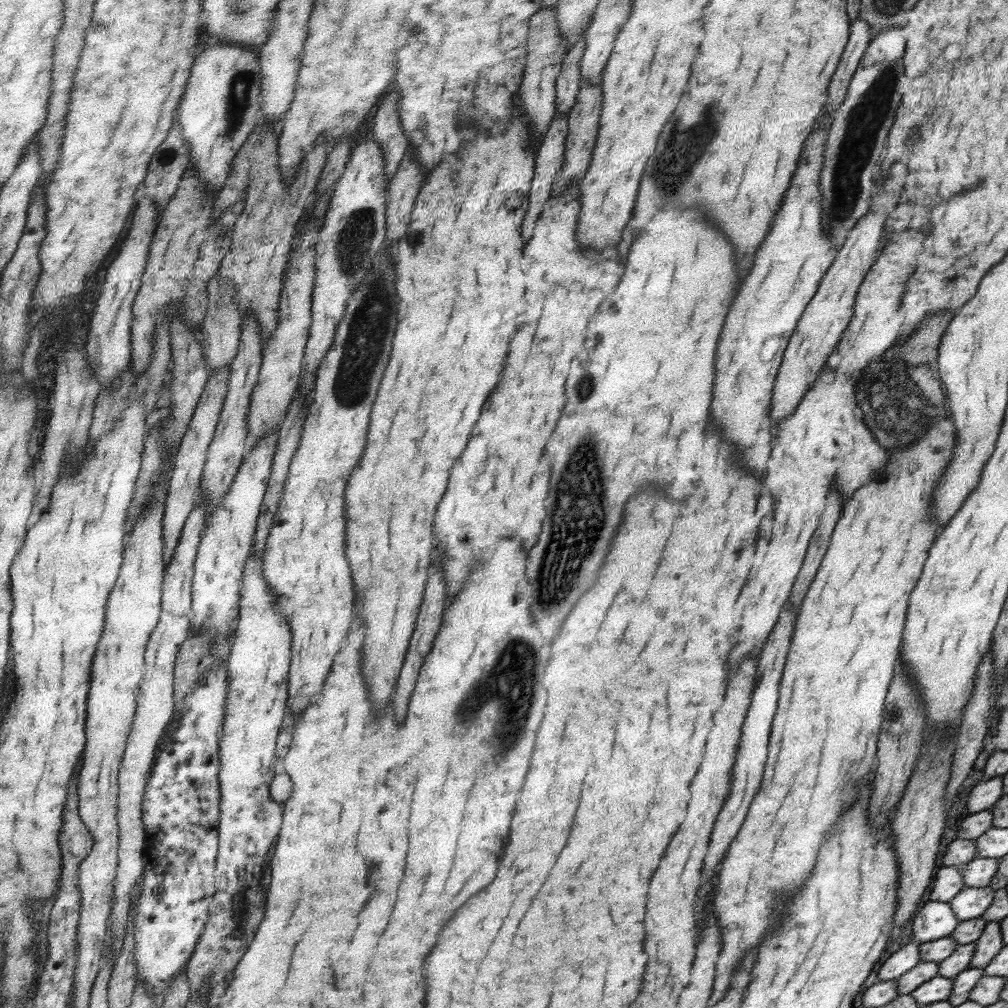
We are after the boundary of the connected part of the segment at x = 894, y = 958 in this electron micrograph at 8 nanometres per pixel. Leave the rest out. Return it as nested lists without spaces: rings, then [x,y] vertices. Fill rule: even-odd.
[[[916,940],[910,941],[904,947],[888,957],[877,972],[880,981],[895,980],[902,974],[912,970],[921,960],[919,957],[919,944]]]

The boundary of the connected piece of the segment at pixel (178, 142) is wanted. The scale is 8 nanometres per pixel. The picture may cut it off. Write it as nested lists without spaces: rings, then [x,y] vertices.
[[[176,122],[167,140],[152,157],[152,170],[148,170],[148,182],[144,182],[146,194],[157,204],[159,214],[177,191],[186,167],[189,165],[190,145],[182,136],[182,126]]]

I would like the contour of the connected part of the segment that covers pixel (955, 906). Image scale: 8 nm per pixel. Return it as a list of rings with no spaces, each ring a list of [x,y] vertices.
[[[965,886],[950,900],[949,905],[958,920],[972,920],[981,917],[986,908],[991,905],[994,891],[991,886],[984,888],[968,888]]]

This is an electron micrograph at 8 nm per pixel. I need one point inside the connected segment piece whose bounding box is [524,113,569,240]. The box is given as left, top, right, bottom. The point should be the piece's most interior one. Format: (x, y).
(550, 154)

